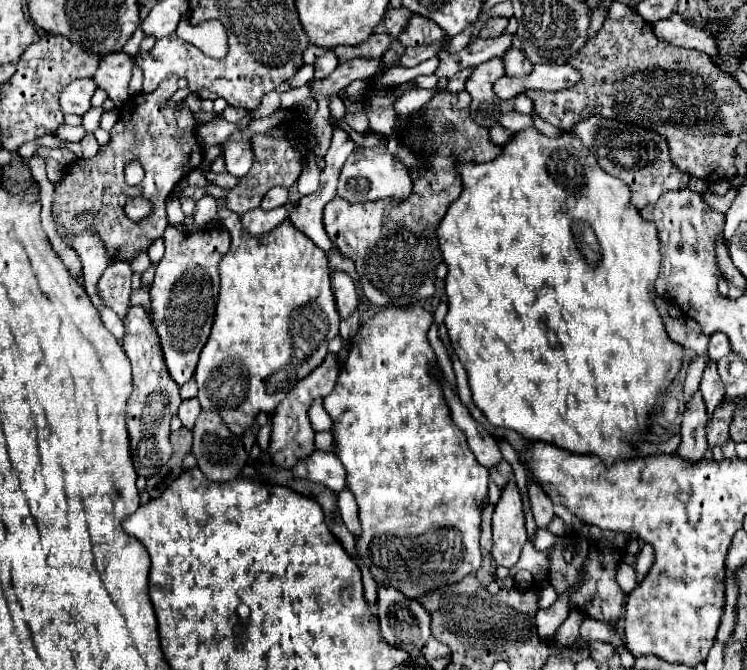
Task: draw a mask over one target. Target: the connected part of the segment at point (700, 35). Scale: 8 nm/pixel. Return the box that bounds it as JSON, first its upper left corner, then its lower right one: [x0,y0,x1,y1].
[653,14,715,54]

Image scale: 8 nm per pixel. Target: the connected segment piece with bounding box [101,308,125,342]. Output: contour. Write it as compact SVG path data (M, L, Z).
M103 308L101 310L101 320L103 324L107 326L107 330L121 342L123 340L123 332L125 332L125 326L123 326L123 320L109 308Z

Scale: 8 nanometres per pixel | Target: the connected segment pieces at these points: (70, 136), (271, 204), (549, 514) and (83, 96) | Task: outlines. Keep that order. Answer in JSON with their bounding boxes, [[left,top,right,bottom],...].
[[57,124,85,142],[261,186,289,210],[529,482,555,528],[61,78,97,116]]

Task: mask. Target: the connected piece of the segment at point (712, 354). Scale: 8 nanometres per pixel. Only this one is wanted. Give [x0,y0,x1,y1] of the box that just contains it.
[709,332,731,360]

